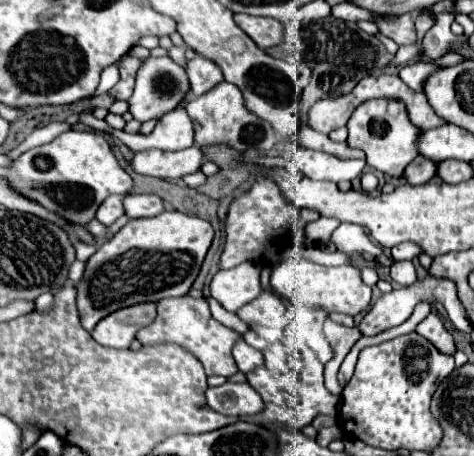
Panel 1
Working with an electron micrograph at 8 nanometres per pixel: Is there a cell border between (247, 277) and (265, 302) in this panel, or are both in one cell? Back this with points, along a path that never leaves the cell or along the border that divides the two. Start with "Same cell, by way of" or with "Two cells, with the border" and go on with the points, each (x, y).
Two cells, with the border (237, 312), (240, 307), (256, 299), (263, 289)

